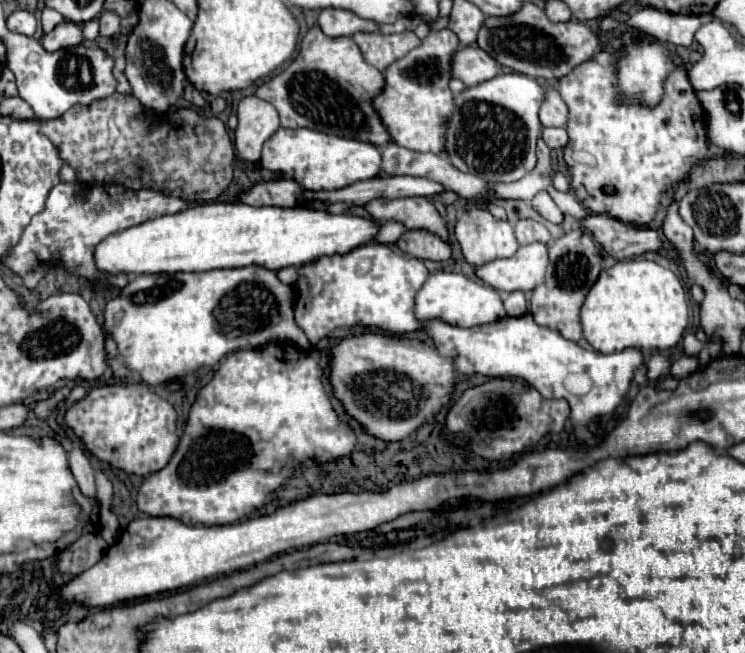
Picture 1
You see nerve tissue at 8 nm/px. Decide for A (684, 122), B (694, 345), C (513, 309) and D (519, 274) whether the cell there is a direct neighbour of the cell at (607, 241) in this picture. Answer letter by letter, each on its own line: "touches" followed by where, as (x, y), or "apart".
A: touches (618, 220)
B: apart
C: apart
D: apart

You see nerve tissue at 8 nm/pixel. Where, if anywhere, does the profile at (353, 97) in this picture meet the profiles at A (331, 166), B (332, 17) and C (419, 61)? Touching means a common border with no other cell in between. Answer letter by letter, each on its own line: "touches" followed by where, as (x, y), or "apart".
A: touches (332, 134)
B: touches (330, 36)
C: touches (377, 110)

